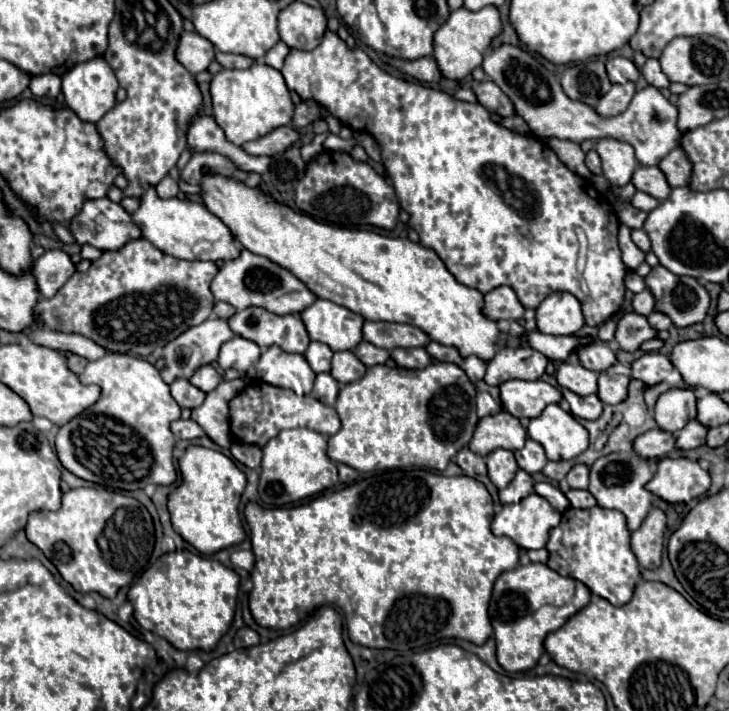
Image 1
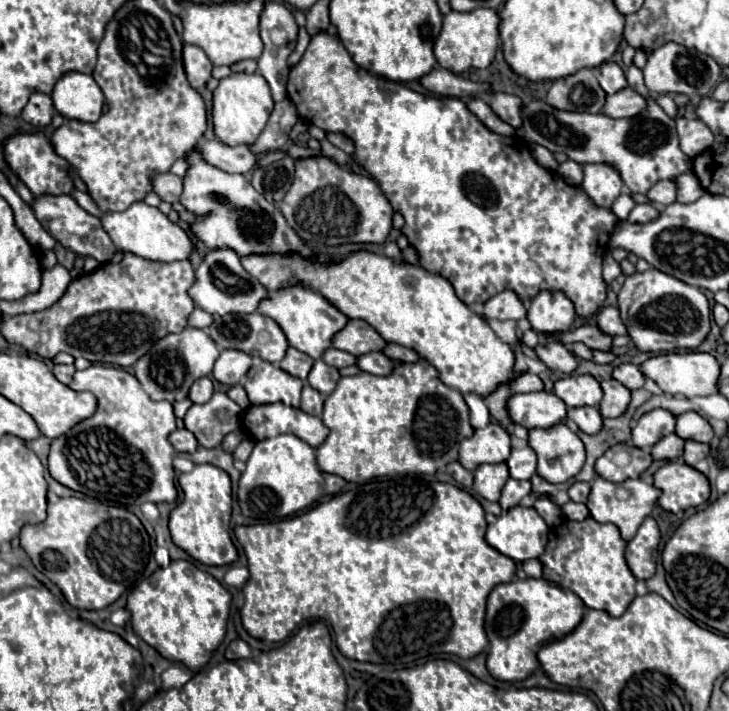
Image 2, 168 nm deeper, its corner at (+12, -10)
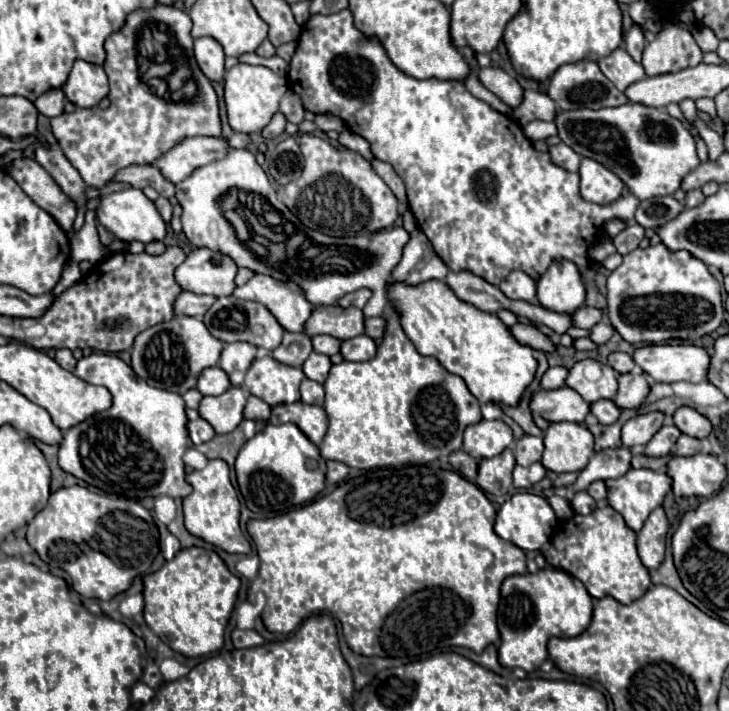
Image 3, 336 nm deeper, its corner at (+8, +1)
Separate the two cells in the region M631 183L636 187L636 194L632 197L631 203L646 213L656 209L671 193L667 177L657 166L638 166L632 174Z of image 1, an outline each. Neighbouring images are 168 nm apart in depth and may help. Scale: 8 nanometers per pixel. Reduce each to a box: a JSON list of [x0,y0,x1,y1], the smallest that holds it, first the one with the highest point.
[[631,166,671,202],[631,190,661,213]]

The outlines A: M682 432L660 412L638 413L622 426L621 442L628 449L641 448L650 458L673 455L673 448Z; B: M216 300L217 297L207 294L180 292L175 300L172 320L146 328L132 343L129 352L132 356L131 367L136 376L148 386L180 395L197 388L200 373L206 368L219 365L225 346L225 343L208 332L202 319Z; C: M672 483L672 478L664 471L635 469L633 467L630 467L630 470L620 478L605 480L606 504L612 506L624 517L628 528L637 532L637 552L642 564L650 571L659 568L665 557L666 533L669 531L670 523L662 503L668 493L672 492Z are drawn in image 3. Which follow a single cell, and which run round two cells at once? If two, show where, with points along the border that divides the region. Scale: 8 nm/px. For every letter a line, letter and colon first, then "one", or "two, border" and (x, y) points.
A: two, border (666, 423), (653, 434), (642, 448)
B: two, border (173, 315), (194, 315), (201, 318)
C: two, border (661, 505), (645, 519), (637, 533)

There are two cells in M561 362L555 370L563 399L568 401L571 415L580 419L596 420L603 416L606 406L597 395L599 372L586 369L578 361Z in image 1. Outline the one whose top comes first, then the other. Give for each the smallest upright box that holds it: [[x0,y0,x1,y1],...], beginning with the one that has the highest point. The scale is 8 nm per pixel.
[[554,360,600,396],[561,388,606,420]]

